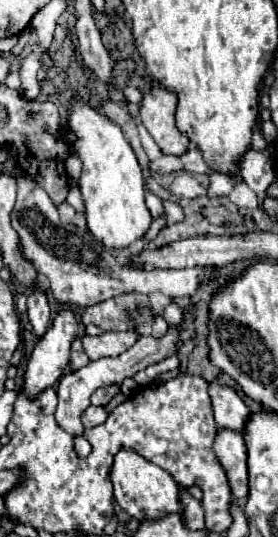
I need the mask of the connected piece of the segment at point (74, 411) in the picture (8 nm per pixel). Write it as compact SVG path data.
M168 327L166 335L162 335L162 337L140 335L138 341L130 349L126 349L122 355L118 355L118 357L102 357L102 359L90 361L82 369L66 373L58 381L58 409L56 409L56 421L58 421L58 425L60 423L64 423L64 425L80 425L82 413L90 405L90 395L98 387L102 387L102 385L114 385L114 383L120 385L126 377L134 377L138 371L146 369L148 365L160 363L162 359L174 355L176 349L178 349L178 335L180 335L180 327Z

